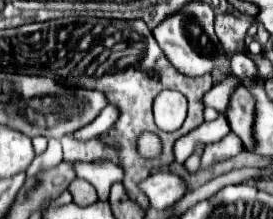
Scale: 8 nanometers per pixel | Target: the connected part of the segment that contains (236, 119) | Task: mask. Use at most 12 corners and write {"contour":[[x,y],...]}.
{"contour":[[237,87],[225,117],[243,145],[251,149],[253,97]]}

